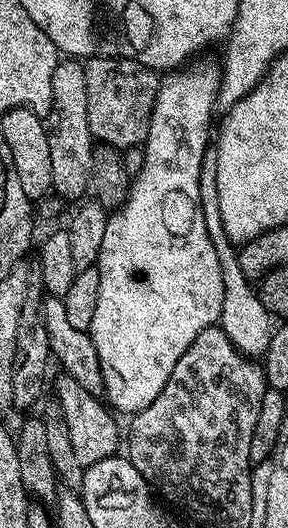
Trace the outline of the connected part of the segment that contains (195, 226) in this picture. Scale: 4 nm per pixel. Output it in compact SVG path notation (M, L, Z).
M191 61L183 67L167 73L161 79L156 104L152 108L148 136L144 143L143 167L140 168L138 174L133 175L130 183L130 195L126 198L124 205L117 212L111 213L107 217L106 227L104 228L104 244L100 244L100 256L97 264L100 272L100 297L96 300L96 316L92 316L92 324L88 333L92 344L96 344L96 356L100 356L100 368L102 369L104 388L106 389L105 399L119 415L133 416L139 410L148 408L148 404L152 404L152 400L156 400L156 396L160 396L160 388L164 388L164 384L168 384L168 376L172 376L172 368L176 368L176 360L180 360L180 356L184 356L184 352L188 352L188 344L192 344L192 340L196 340L196 336L200 336L200 332L204 332L208 327L215 325L222 317L224 280L220 272L220 260L216 260L216 248L212 248L208 228L204 228L204 212L200 208L202 158L212 142L210 117L216 114L222 72L215 63L213 66L210 62L202 61Z

